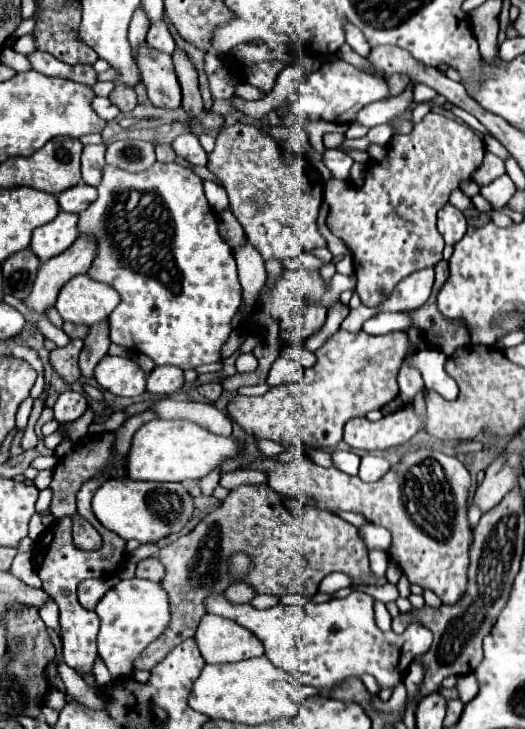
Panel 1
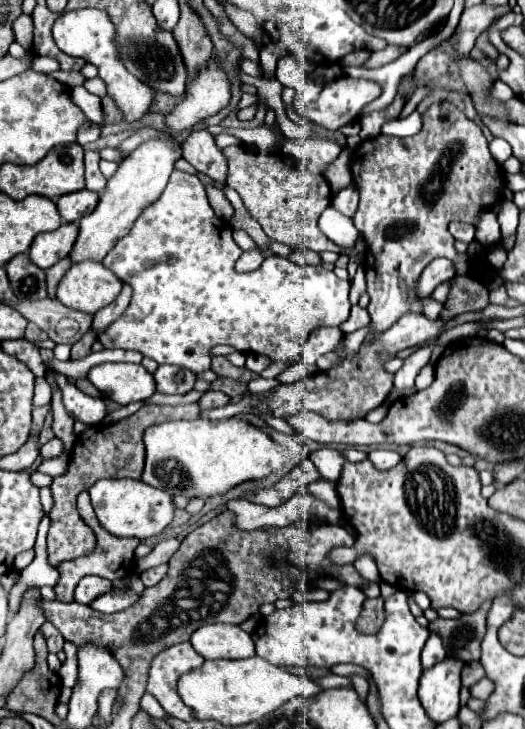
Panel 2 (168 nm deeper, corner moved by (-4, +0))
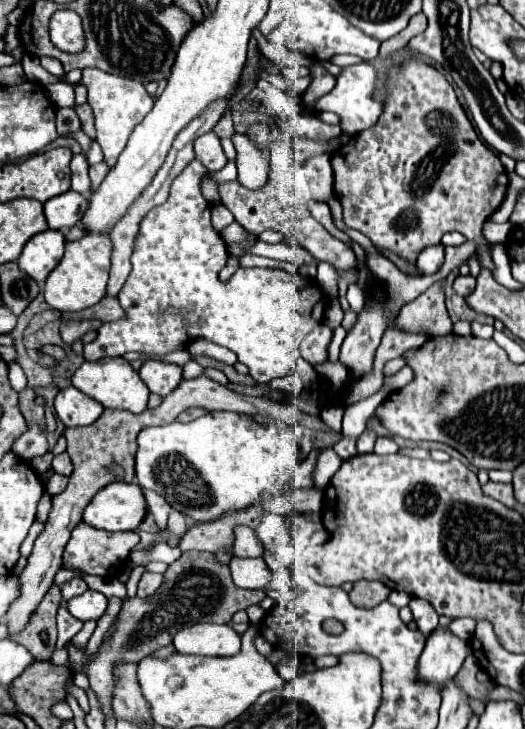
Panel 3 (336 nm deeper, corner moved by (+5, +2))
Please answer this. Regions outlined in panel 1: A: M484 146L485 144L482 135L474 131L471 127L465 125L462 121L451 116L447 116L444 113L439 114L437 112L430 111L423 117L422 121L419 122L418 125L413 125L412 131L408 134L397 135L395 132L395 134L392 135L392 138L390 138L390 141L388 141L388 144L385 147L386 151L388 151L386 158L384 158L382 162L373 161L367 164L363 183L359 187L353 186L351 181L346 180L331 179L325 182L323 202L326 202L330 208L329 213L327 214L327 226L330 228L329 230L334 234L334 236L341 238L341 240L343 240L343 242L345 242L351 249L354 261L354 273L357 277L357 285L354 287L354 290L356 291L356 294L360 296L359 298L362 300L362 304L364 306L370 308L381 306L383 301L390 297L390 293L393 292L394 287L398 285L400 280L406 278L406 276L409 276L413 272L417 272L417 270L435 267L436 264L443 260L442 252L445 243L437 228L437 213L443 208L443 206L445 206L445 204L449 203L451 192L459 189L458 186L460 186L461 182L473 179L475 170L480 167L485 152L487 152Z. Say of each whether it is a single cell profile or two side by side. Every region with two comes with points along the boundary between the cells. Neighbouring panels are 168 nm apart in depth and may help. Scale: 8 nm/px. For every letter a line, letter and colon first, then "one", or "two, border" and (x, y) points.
A: one

